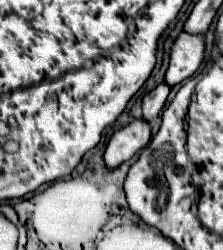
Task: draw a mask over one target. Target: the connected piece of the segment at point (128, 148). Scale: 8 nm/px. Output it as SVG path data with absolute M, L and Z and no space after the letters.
M135 120L129 126L117 130L111 136L111 140L103 152L103 162L105 162L107 170L115 170L123 162L133 158L139 150L143 150L147 146L149 138L151 138L151 128L145 120Z

